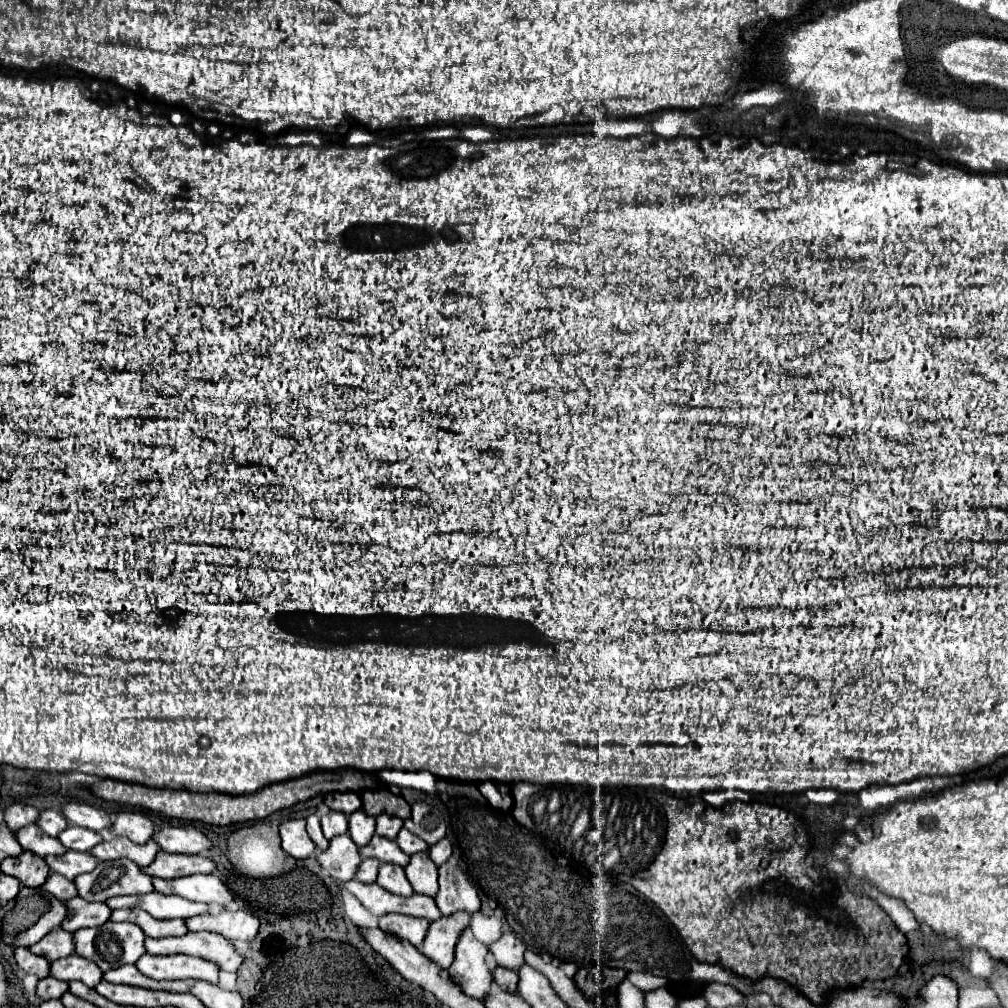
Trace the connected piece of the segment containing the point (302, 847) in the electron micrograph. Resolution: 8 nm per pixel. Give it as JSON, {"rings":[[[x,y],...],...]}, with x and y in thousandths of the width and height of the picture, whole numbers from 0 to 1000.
{"rings":[[[291,812],[291,813],[281,815],[277,819],[277,827],[279,827],[279,833],[281,833],[281,841],[287,849],[305,851],[305,849],[311,847],[313,837],[303,823],[303,813],[301,812]]]}

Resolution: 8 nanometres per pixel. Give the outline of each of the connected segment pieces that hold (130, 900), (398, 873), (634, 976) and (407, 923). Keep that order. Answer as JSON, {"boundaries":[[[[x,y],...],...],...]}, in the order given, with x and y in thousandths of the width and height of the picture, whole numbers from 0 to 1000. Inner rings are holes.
{"boundaries":[[[[148,885],[144,889],[114,889],[104,895],[110,903],[118,901],[140,901],[148,905],[152,911],[189,911],[195,907],[203,907],[207,903],[205,897],[189,895],[180,889],[164,889],[158,885]]],[[[380,857],[376,861],[374,877],[388,887],[396,887],[396,889],[408,889],[410,887],[410,881],[408,881],[400,861],[392,859],[392,857]]],[[[622,964],[622,970],[626,976],[630,976],[638,984],[644,984],[644,982],[650,982],[650,980],[656,980],[662,976],[660,970],[648,968],[644,964]]],[[[382,907],[376,911],[376,921],[380,925],[388,925],[400,933],[410,933],[408,937],[414,938],[414,933],[420,935],[422,927],[424,927],[424,921],[426,921],[426,915],[422,911],[410,911],[410,909],[402,909],[402,907]],[[386,917],[392,917],[396,919],[396,927],[394,927],[394,921],[392,923],[386,923]]]]}

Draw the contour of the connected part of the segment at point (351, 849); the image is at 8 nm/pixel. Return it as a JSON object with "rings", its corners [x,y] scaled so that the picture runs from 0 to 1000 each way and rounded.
{"rings":[[[346,827],[332,829],[326,837],[326,841],[316,849],[316,857],[326,863],[326,867],[332,873],[350,873],[354,867],[354,861],[358,857],[356,841],[348,833]]]}

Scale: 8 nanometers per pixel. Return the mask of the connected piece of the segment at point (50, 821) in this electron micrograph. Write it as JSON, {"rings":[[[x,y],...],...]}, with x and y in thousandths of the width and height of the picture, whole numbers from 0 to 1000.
{"rings":[[[43,804],[43,806],[39,808],[39,812],[37,812],[37,819],[39,819],[45,827],[57,831],[57,829],[64,823],[66,813],[64,813],[64,810],[61,810],[61,806],[57,806],[57,804]]]}

